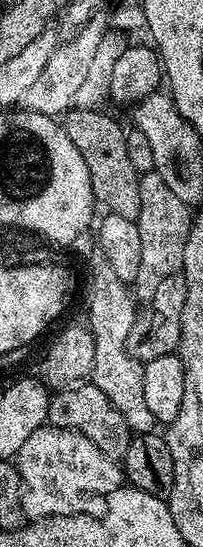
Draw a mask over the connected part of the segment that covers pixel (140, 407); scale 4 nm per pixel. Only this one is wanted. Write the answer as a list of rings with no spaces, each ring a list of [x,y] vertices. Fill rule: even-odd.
[[[92,249],[91,259],[87,262],[87,279],[83,282],[83,298],[87,301],[86,325],[94,338],[95,360],[91,372],[92,385],[100,388],[109,397],[132,433],[152,433],[157,426],[153,412],[146,407],[144,392],[144,363],[129,356],[127,344],[129,328],[137,313],[137,299],[132,287],[113,272],[113,264],[103,255],[103,251]],[[136,305],[136,306],[135,306]]]

